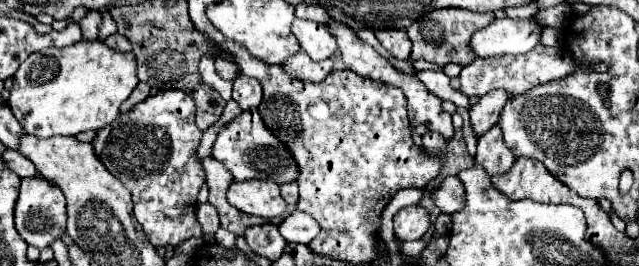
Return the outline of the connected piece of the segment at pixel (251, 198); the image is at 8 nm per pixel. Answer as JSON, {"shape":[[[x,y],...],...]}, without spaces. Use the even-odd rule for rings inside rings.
{"shape":[[[252,180],[252,182],[232,182],[226,194],[228,202],[244,214],[274,218],[286,210],[286,202],[280,196],[276,182]]]}

